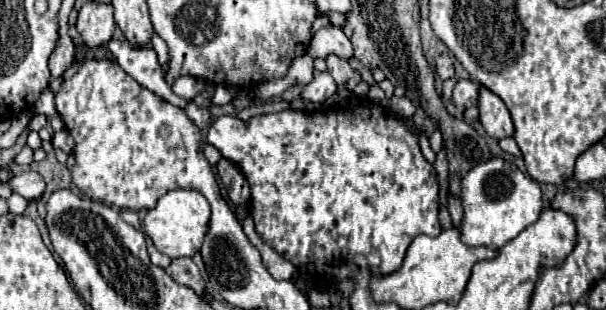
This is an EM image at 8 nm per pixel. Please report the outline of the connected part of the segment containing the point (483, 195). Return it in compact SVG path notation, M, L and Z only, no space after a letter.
M492 158L490 162L470 170L462 180L462 206L462 240L468 246L502 248L540 218L546 202L542 200L542 190L536 180L518 170L512 162Z

